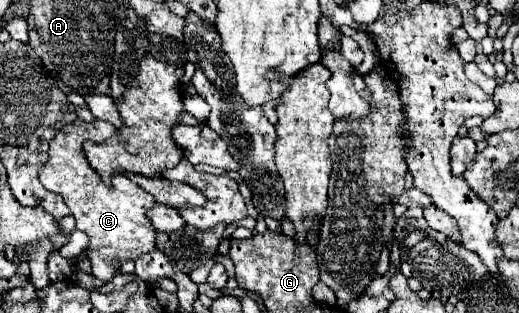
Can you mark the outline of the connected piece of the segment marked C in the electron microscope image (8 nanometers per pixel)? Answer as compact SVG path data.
M74 120L68 128L62 132L56 132L56 136L50 140L48 150L48 162L40 168L38 176L40 182L44 182L44 188L50 192L56 192L64 198L66 206L70 208L76 228L88 234L88 252L86 256L92 262L92 274L104 282L112 280L116 272L112 271L112 260L136 260L140 254L146 254L154 250L154 228L150 220L146 218L146 210L154 206L154 196L144 192L138 184L124 176L114 176L114 186L106 186L98 172L88 164L82 144L86 140L102 143L114 135L114 126L110 126L104 120L84 122Z

